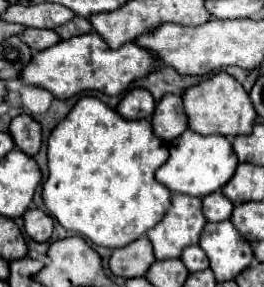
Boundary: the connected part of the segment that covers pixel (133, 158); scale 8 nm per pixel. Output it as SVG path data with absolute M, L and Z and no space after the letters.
M85 95L73 105L69 115L61 119L49 135L49 175L43 183L43 203L67 231L75 231L91 239L95 245L103 245L109 249L125 247L127 243L135 241L135 237L141 237L147 229L157 225L169 209L171 191L155 181L155 171L167 161L167 157L169 151L165 143L159 137L155 137L147 119L127 121L97 97Z

